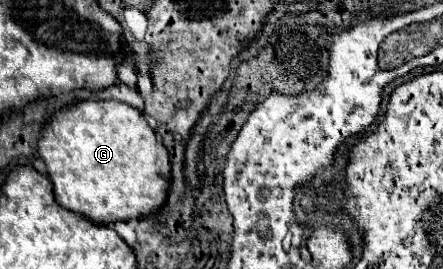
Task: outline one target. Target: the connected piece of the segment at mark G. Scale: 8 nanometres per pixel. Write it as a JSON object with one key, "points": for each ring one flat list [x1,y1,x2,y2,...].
{"points":[[86,100,54,114,42,130,38,156,46,162,56,200,62,204,62,208,72,210,94,224,108,226,114,222,140,220,144,216,158,214,172,184,172,162,166,146,148,126,142,112,118,100]]}

